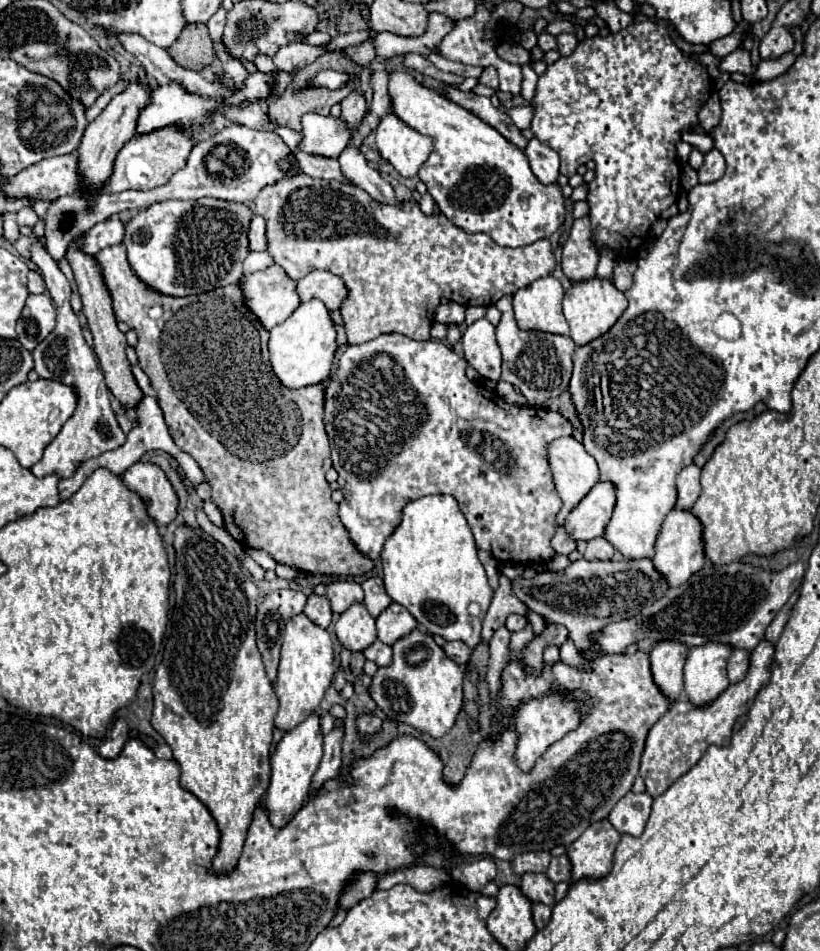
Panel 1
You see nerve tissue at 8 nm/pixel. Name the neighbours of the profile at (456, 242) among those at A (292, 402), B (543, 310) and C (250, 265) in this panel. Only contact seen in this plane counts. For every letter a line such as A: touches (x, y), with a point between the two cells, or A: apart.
A: apart
B: touches (530, 283)
C: touches (270, 255)

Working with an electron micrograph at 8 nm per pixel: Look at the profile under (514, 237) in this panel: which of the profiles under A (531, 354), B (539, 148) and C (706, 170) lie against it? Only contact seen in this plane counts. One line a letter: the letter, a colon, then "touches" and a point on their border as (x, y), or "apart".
A: apart
B: touches (534, 173)
C: apart

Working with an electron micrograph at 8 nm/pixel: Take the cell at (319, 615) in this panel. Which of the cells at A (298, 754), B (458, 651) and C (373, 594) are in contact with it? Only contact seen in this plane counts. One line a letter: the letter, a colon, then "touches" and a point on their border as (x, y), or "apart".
A: apart
B: apart
C: apart

